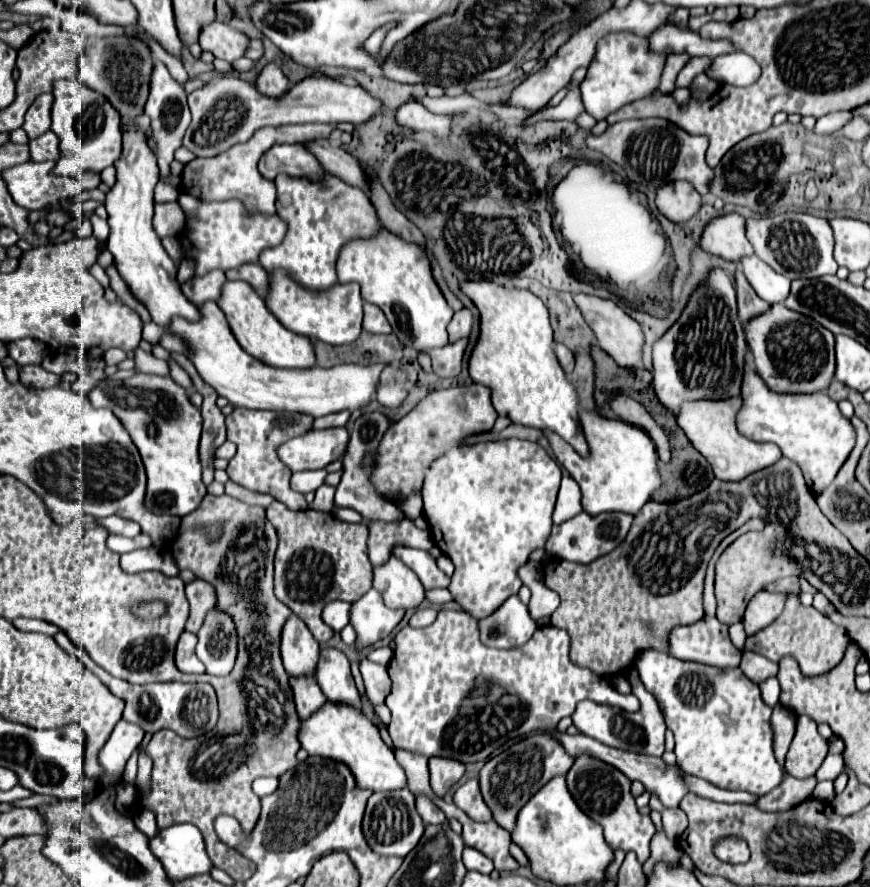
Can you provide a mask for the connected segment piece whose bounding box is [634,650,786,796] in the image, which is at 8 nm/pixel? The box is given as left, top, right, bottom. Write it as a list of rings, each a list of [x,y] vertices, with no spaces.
[[[648,650],[636,658],[636,670],[646,690],[664,706],[664,722],[676,738],[676,762],[692,776],[726,790],[768,794],[782,784],[786,770],[774,756],[772,708],[760,698],[760,688],[740,668],[714,668],[682,662],[664,652]]]

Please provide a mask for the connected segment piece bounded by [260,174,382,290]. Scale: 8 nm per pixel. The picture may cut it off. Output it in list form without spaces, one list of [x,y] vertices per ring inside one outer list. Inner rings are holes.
[[[332,174],[324,180],[326,182],[320,184],[290,176],[278,176],[274,180],[278,188],[276,208],[278,214],[288,220],[288,234],[278,248],[266,248],[260,254],[260,264],[268,274],[284,270],[306,290],[332,288],[338,282],[336,260],[342,246],[356,238],[374,238],[382,230],[376,208],[360,188],[352,188]]]

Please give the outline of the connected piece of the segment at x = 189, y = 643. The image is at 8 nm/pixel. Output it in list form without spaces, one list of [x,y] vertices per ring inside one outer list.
[[[184,632],[176,646],[176,666],[180,672],[186,674],[204,674],[204,664],[194,654],[196,648],[196,634]]]

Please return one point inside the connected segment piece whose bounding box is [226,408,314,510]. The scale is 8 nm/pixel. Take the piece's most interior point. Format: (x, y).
(257, 433)

